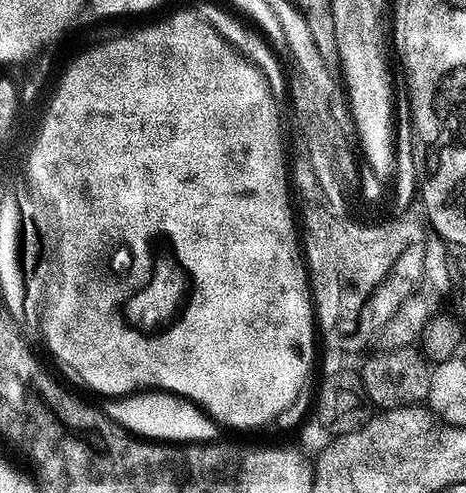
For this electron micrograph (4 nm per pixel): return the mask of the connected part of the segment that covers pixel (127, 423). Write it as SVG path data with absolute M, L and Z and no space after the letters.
M139 391L135 394L112 398L103 407L106 416L112 418L133 436L161 443L205 444L216 440L219 433L218 422L214 421L200 406L188 398L164 391Z

